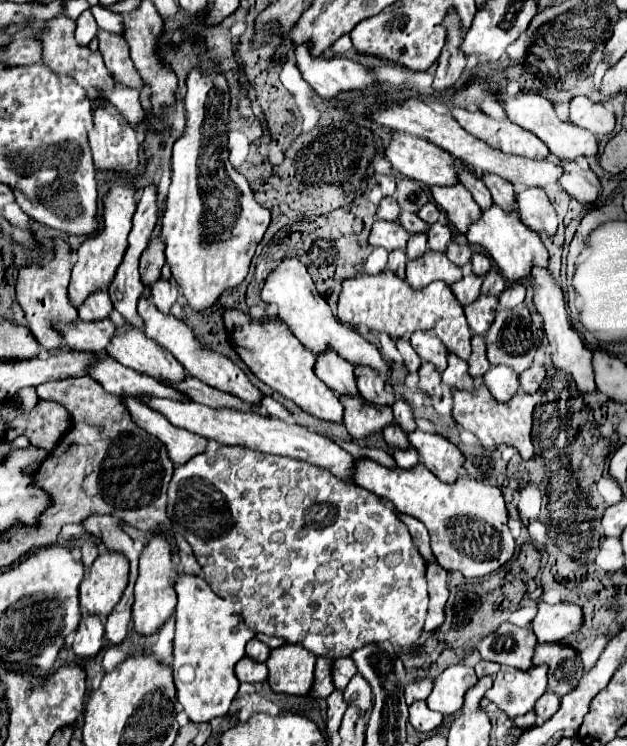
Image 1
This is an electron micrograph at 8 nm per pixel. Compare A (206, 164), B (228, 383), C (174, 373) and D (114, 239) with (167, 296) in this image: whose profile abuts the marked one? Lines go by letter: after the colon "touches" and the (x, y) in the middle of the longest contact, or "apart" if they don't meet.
A: touches (176, 284)
B: touches (158, 308)
C: apart
D: apart

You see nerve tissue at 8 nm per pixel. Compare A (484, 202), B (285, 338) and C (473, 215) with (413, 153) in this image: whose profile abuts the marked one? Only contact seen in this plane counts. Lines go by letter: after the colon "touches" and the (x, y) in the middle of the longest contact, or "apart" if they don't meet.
A: touches (460, 173)
B: apart
C: touches (445, 187)

